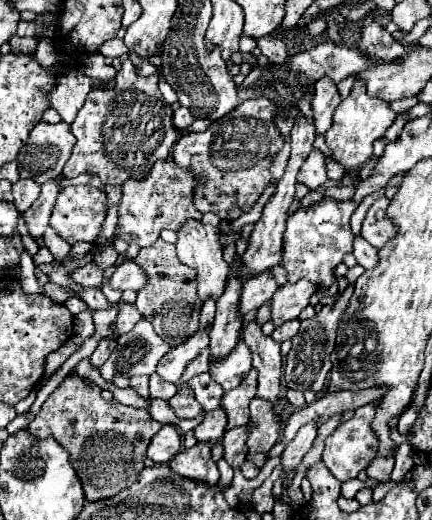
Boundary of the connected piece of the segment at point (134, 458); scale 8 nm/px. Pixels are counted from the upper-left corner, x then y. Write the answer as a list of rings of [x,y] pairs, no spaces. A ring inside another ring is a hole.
[[[71,372],[63,378],[59,388],[43,402],[41,412],[29,424],[33,438],[43,440],[53,436],[71,456],[71,466],[83,482],[85,500],[97,502],[111,498],[137,482],[137,474],[145,468],[147,446],[161,428],[145,408],[119,404],[117,400],[103,400],[101,388]]]

